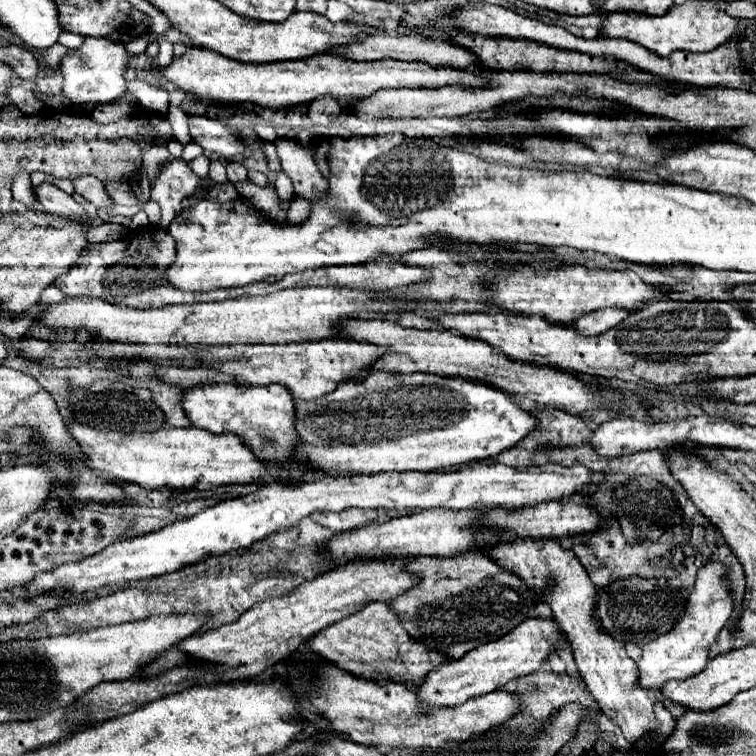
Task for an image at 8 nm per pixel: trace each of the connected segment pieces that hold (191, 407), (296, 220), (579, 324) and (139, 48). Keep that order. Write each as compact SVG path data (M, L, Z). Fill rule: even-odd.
M221 383L183 391L183 409L193 427L211 433L235 433L255 453L257 459L275 467L285 467L299 459L299 435L295 429L295 401L283 385L237 385Z
M295 199L295 201L291 201L291 207L289 207L289 211L287 211L287 221L289 221L289 225L299 225L299 223L303 223L305 217L309 217L309 211L311 211L309 201L305 201L305 199Z
M617 307L599 309L579 317L575 321L575 331L583 331L583 335L601 335L603 331L617 327L627 315L631 315L631 311L627 309L617 309Z
M145 35L145 37L139 37L139 39L131 41L131 43L125 45L125 47L127 47L127 51L129 51L131 55L141 55L141 53L145 53L145 49L147 49L149 43L151 43L151 39Z

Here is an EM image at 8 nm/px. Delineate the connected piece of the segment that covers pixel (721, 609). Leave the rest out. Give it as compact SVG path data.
M711 561L699 569L695 591L689 595L683 619L667 635L659 635L657 639L643 645L643 657L637 663L641 687L657 691L665 681L687 679L691 675L697 675L705 667L709 659L709 647L711 643L715 643L719 631L727 625L735 607L733 591L727 583L727 571L729 569L717 561Z

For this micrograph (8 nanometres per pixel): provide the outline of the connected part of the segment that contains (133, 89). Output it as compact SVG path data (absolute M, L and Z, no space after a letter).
M133 78L126 83L127 91L135 95L140 106L152 112L152 105L169 105L168 93L161 87Z

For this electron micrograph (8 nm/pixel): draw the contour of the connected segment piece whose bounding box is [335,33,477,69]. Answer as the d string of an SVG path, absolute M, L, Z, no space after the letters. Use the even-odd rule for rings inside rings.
M377 33L377 35L369 35L365 39L365 43L359 45L351 45L351 47L341 47L339 51L335 51L343 57L351 57L351 59L359 59L359 61L375 61L375 59L401 59L401 61L425 61L431 65L449 65L449 67L459 67L459 69L469 69L471 65L477 63L475 57L471 57L471 53L467 49L461 49L459 45L451 43L451 41L435 41L435 39L423 39L421 35L387 35L387 33Z

